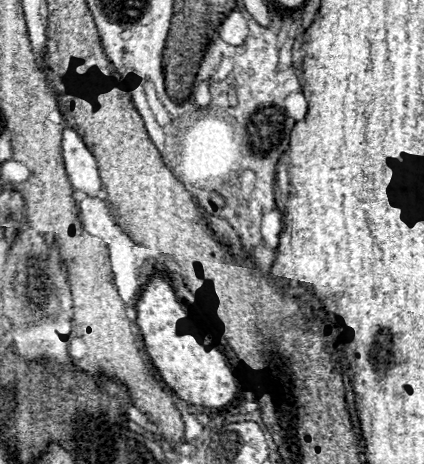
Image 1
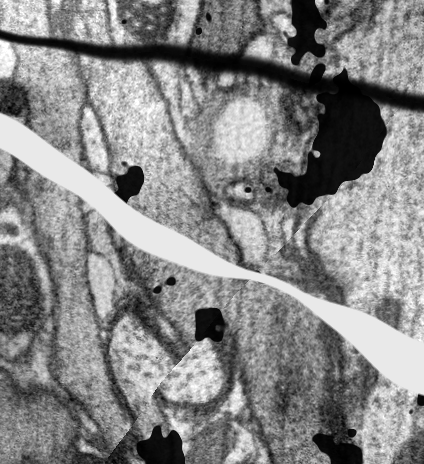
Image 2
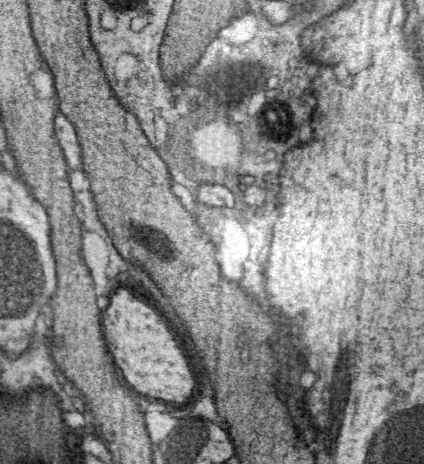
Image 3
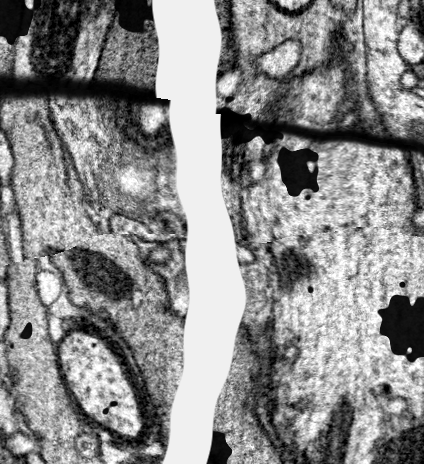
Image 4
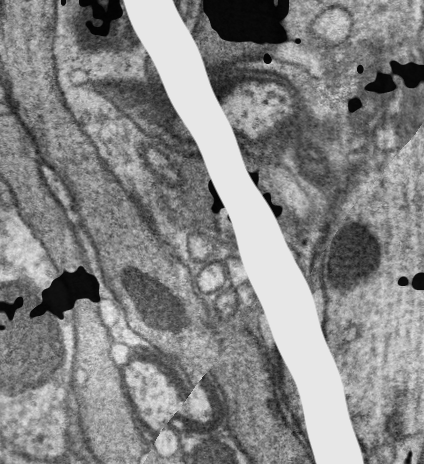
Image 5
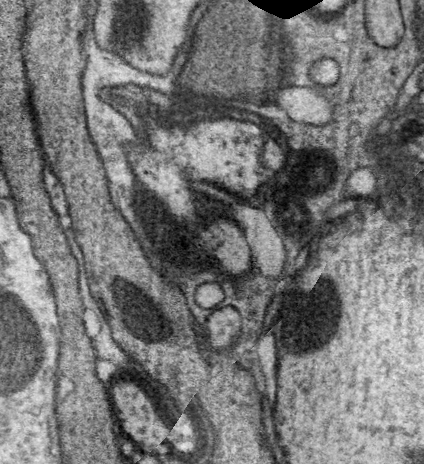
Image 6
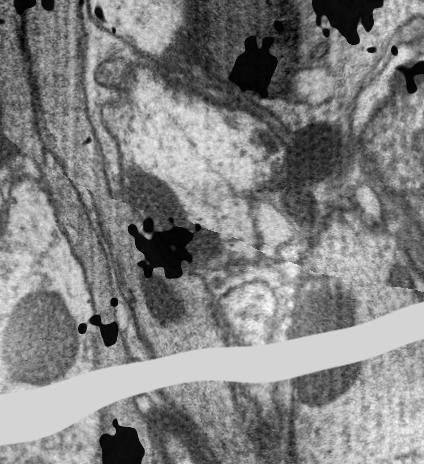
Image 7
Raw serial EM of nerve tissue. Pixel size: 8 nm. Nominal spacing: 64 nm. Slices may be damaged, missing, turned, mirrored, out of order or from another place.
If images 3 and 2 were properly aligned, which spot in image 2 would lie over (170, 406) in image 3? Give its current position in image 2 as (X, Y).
(195, 410)

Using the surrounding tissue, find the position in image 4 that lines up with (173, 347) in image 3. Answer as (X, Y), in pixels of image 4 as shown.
(127, 380)

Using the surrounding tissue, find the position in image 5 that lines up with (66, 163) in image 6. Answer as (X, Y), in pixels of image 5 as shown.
(56, 152)

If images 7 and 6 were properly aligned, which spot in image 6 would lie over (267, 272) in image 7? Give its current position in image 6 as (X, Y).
(237, 300)

